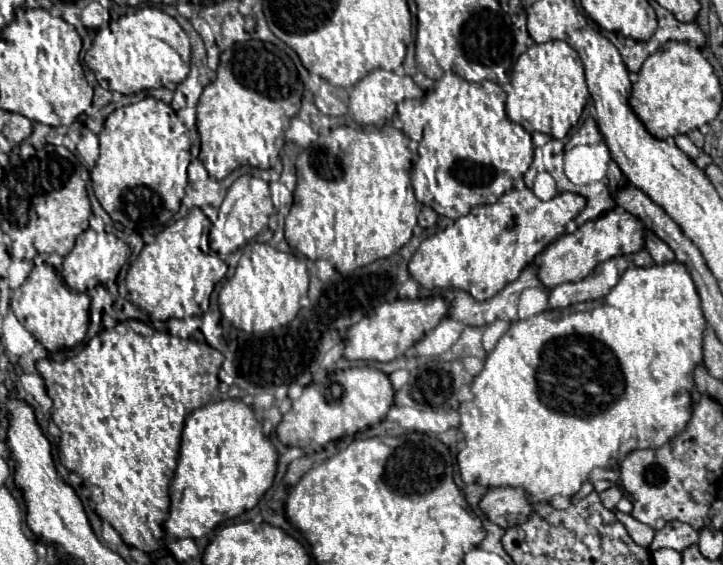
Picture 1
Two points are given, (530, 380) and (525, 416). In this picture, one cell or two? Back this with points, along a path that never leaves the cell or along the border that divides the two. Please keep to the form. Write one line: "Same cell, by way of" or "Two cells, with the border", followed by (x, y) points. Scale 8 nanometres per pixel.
Same cell, by way of (513, 414)

